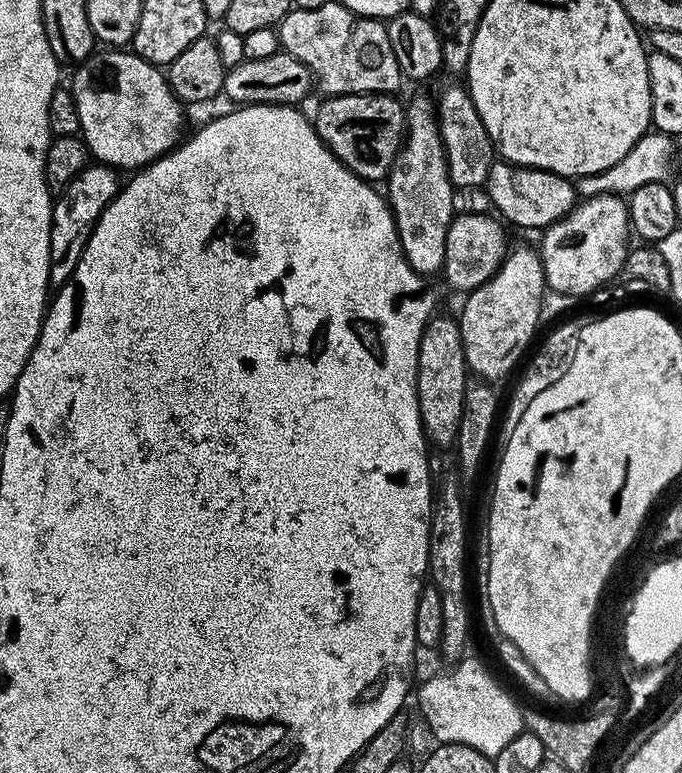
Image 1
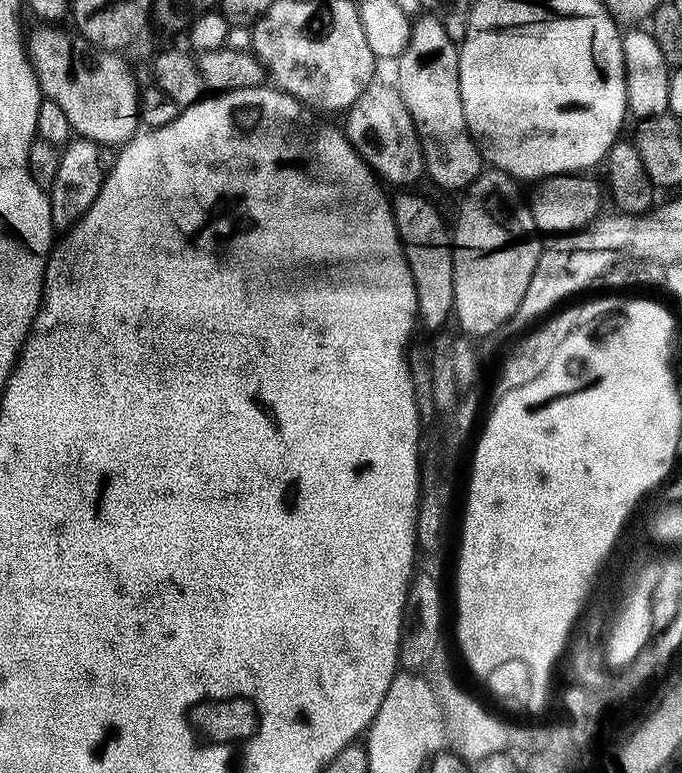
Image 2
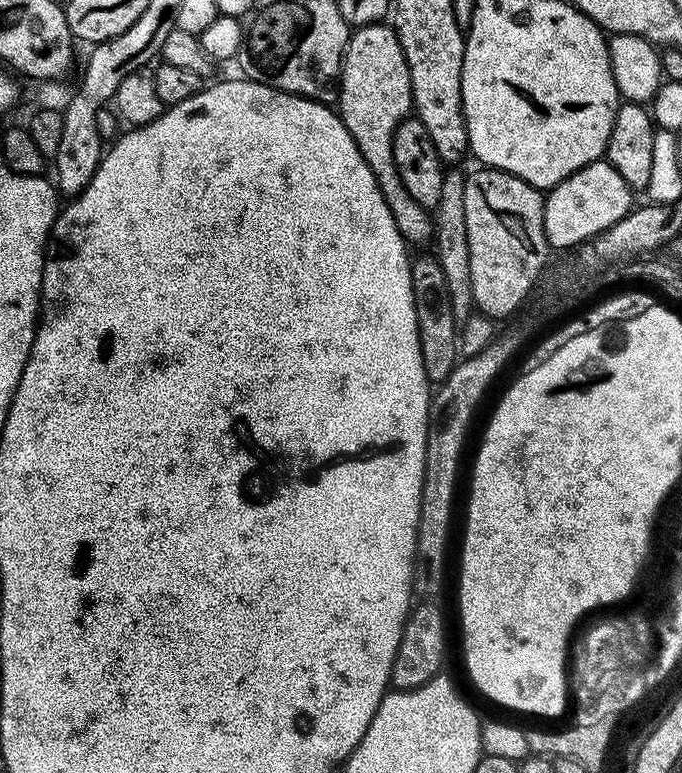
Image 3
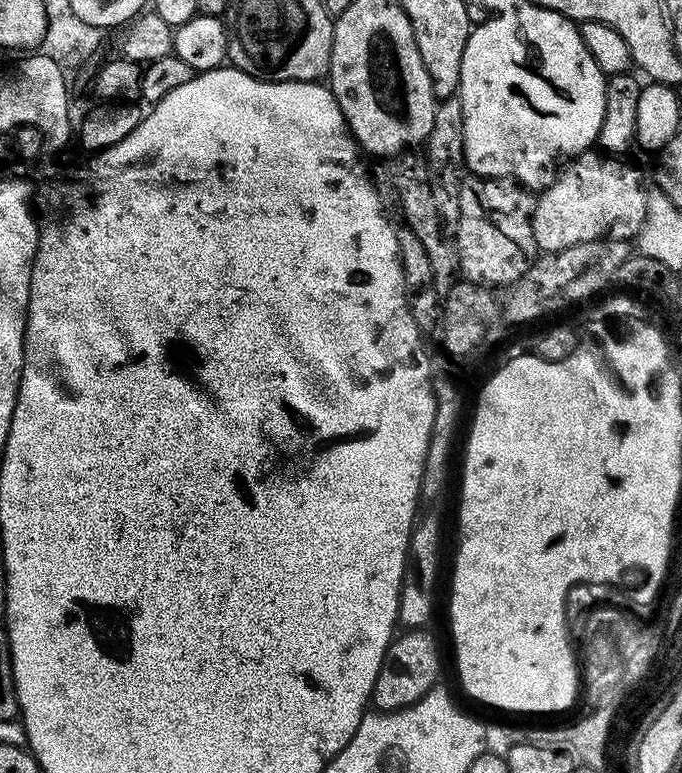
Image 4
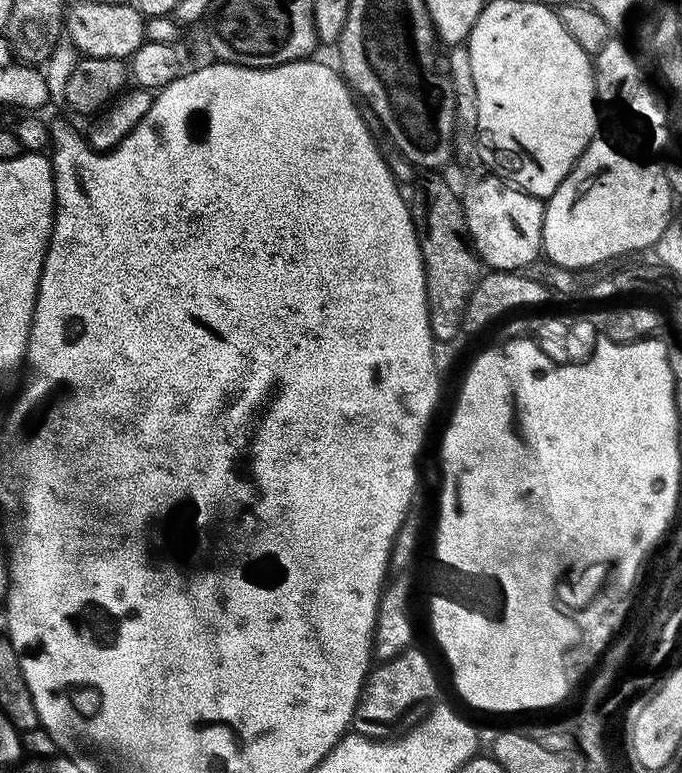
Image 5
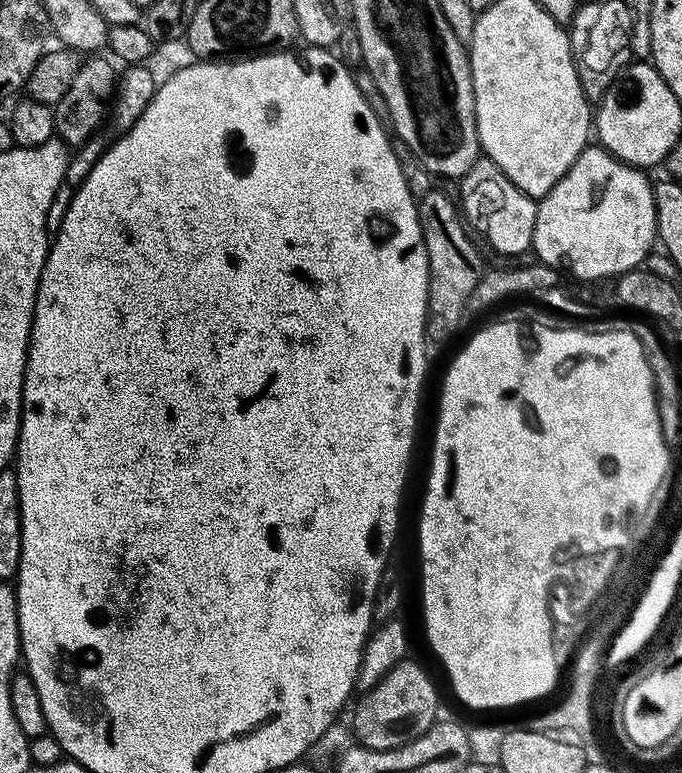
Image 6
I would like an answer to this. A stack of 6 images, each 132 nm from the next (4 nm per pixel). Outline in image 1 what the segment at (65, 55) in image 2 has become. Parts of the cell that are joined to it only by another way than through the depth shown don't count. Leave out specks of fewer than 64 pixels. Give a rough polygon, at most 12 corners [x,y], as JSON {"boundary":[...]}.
{"boundary":[[131,50],[73,71],[79,135],[139,170],[181,143],[182,103]]}

